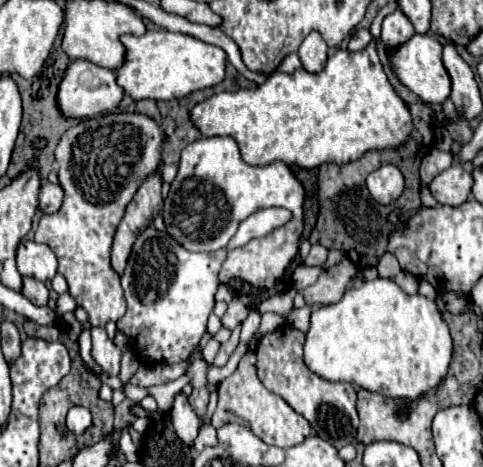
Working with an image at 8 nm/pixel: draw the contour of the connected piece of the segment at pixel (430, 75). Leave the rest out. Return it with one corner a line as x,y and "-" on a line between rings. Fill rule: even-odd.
414,34
408,42
400,44
400,48
394,48
392,54
386,56
390,70
394,76
408,86
416,96
420,96
424,102
442,104
450,94
450,76
442,64
442,44
438,38
430,34

